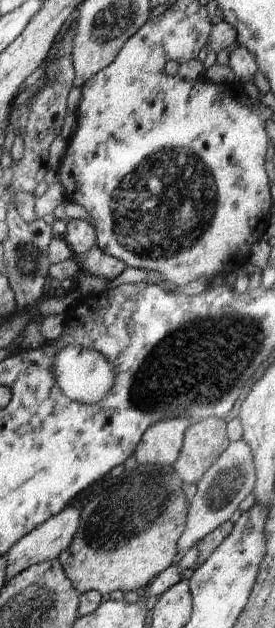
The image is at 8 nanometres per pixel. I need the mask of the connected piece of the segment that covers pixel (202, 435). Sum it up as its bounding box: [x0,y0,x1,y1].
[171,417,231,485]

